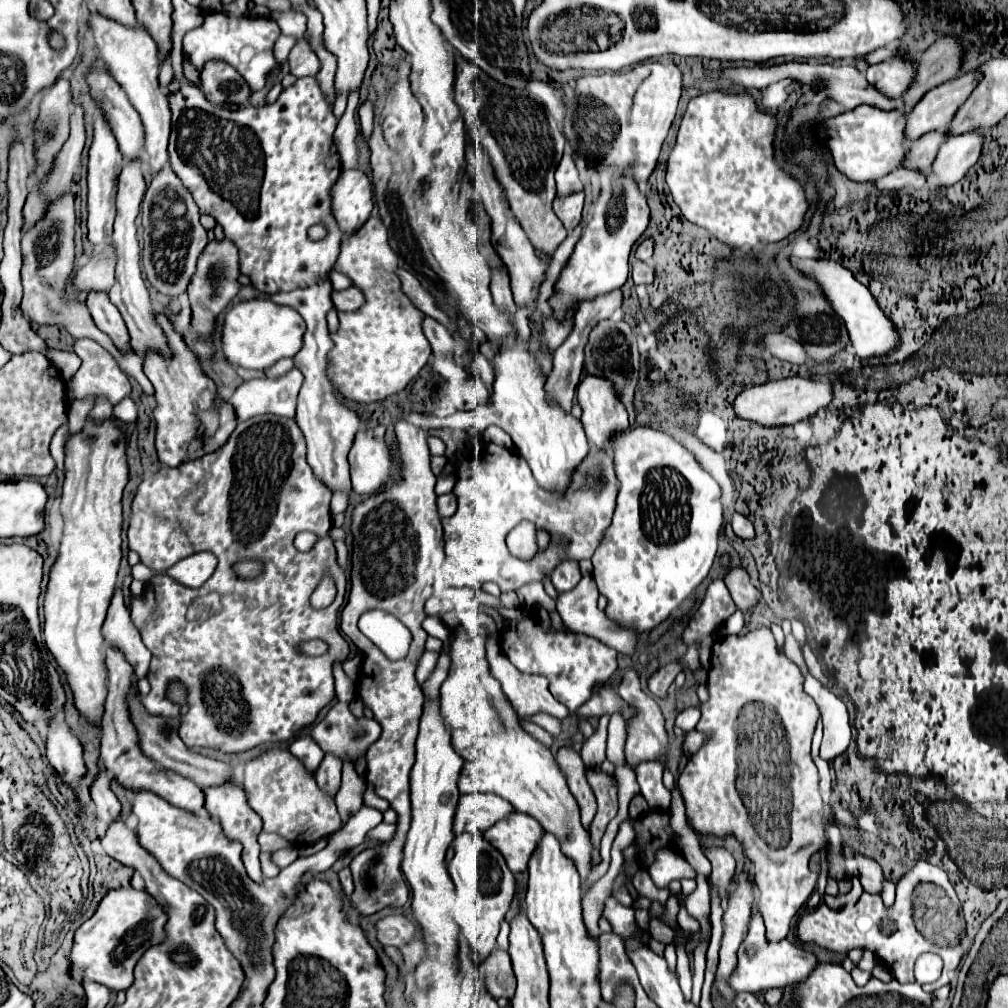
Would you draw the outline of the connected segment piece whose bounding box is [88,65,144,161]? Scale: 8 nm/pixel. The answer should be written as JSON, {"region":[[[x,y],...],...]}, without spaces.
{"region":[[[98,65],[90,71],[88,85],[92,89],[92,97],[96,105],[100,105],[102,111],[106,113],[106,119],[118,141],[120,153],[128,161],[142,159],[144,127],[140,121],[140,115],[130,105],[122,87],[110,75],[100,73]]]}

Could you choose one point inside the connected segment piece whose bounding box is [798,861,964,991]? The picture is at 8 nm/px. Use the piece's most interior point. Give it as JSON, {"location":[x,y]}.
{"location":[892,934]}

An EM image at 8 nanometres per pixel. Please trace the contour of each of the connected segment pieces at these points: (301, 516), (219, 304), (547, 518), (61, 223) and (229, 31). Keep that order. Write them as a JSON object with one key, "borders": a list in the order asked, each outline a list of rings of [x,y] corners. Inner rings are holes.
{"borders":[[[[256,415],[244,423],[238,423],[236,429],[232,431],[230,439],[214,453],[210,455],[204,455],[200,459],[194,459],[194,461],[188,461],[176,469],[170,469],[170,467],[162,467],[154,477],[146,479],[140,483],[138,487],[138,493],[134,497],[134,503],[132,503],[132,519],[130,519],[130,527],[128,527],[128,547],[130,551],[136,551],[142,559],[142,563],[150,569],[156,569],[156,571],[166,571],[170,569],[172,565],[176,565],[178,561],[194,555],[194,553],[200,553],[200,551],[210,551],[216,555],[218,559],[218,567],[216,571],[212,573],[212,577],[198,589],[192,589],[192,587],[186,587],[182,583],[178,583],[176,579],[172,579],[170,575],[158,575],[154,577],[146,589],[144,589],[144,595],[136,601],[132,599],[132,605],[130,605],[130,611],[132,611],[132,623],[138,627],[140,635],[142,635],[142,641],[144,645],[150,649],[152,653],[152,663],[150,663],[150,671],[148,671],[148,681],[152,685],[152,691],[142,697],[142,705],[146,707],[146,711],[150,715],[160,715],[160,717],[170,717],[170,719],[180,719],[180,729],[178,729],[178,735],[180,739],[184,739],[184,745],[186,747],[212,747],[212,749],[220,749],[224,753],[240,753],[240,751],[246,751],[246,749],[252,749],[256,745],[262,745],[262,743],[278,743],[278,741],[288,741],[296,735],[296,731],[300,727],[306,727],[306,725],[312,725],[316,715],[320,713],[320,709],[324,709],[332,699],[334,699],[334,675],[332,675],[332,665],[336,659],[346,659],[348,653],[350,653],[350,647],[348,643],[344,641],[344,637],[340,635],[338,631],[338,619],[339,609],[344,603],[344,596],[346,592],[347,579],[344,570],[338,564],[336,547],[334,547],[334,539],[330,537],[330,529],[332,529],[332,521],[330,521],[330,497],[328,491],[324,491],[324,487],[320,487],[320,483],[316,483],[316,477],[312,475],[312,469],[308,467],[306,459],[304,459],[304,435],[300,431],[300,427],[296,425],[296,419],[290,419],[290,417],[276,417],[276,415]],[[300,531],[312,531],[314,535],[318,535],[318,541],[316,545],[306,551],[306,553],[300,553],[296,547],[294,547],[294,537],[296,533]],[[240,559],[260,559],[264,561],[266,565],[266,571],[260,579],[252,579],[252,581],[242,581],[242,579],[234,579],[234,571],[232,571],[232,565]],[[328,575],[336,586],[336,596],[334,603],[328,605],[326,609],[314,609],[310,605],[310,595],[314,593],[314,589],[318,587],[318,583],[322,581],[322,577]],[[310,639],[324,639],[328,645],[330,645],[330,651],[326,655],[320,655],[320,657],[312,657],[312,655],[306,655],[300,651],[300,645],[310,641]],[[170,679],[180,679],[190,695],[188,695],[188,703],[190,703],[190,709],[186,715],[180,715],[180,709],[178,705],[170,705],[168,699],[166,699],[166,683]]],[[[226,237],[222,241],[210,241],[198,257],[196,273],[192,275],[192,281],[188,285],[188,299],[190,299],[190,307],[192,307],[192,323],[190,323],[192,327],[182,337],[184,337],[184,343],[196,353],[202,367],[208,367],[208,363],[214,357],[216,317],[226,309],[226,305],[240,291],[240,283],[238,283],[240,275],[242,275],[240,273],[240,251],[238,251],[236,243],[232,243]]],[[[480,443],[478,459],[472,461],[466,475],[458,477],[454,495],[458,497],[458,511],[442,521],[446,541],[446,585],[480,587],[486,581],[494,581],[502,591],[516,591],[528,583],[550,579],[556,565],[564,559],[582,561],[594,555],[598,547],[596,539],[608,527],[616,509],[618,479],[612,453],[594,447],[576,471],[572,471],[564,491],[546,491],[536,483],[526,459],[518,453],[492,443]],[[522,519],[532,521],[536,529],[544,529],[550,535],[548,547],[528,561],[514,557],[506,549],[506,533]]],[[[70,193],[64,195],[64,199],[60,199],[60,203],[54,203],[48,209],[48,215],[36,227],[32,227],[32,231],[24,233],[22,253],[24,253],[24,265],[22,265],[24,299],[22,299],[20,309],[22,309],[24,317],[28,317],[28,321],[38,323],[38,325],[66,327],[66,331],[70,331],[70,335],[74,339],[90,337],[90,339],[98,341],[102,347],[106,347],[114,355],[118,365],[128,375],[136,377],[136,381],[142,385],[144,393],[148,397],[152,397],[154,389],[142,371],[142,359],[132,351],[120,353],[118,347],[112,343],[112,339],[108,339],[108,335],[96,327],[96,323],[90,317],[88,307],[82,301],[72,299],[68,295],[68,285],[74,277],[74,201],[70,199]]],[[[222,11],[206,13],[204,23],[200,27],[194,27],[186,31],[182,49],[184,49],[184,59],[192,63],[198,71],[204,69],[208,61],[224,61],[232,65],[252,87],[252,91],[260,91],[272,69],[276,67],[276,57],[274,57],[274,43],[280,37],[280,27],[272,17],[256,17],[256,15],[244,15],[244,17],[230,17]]]]}

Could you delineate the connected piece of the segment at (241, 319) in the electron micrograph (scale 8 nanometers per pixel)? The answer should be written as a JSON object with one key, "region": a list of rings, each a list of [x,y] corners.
{"region":[[[254,297],[234,305],[224,319],[222,349],[232,365],[264,369],[284,357],[294,357],[302,349],[304,319],[288,305],[276,305],[268,297]]]}

